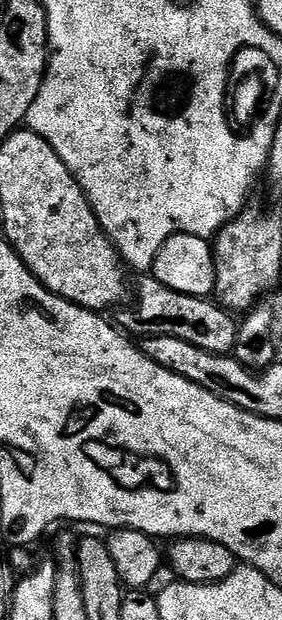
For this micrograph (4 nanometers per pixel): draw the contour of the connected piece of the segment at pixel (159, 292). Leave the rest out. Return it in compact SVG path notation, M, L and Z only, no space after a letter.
M151 274L144 276L146 277L139 284L139 297L136 298L135 305L132 308L124 307L118 313L120 316L117 324L124 333L135 338L149 336L181 338L181 342L189 342L218 356L230 353L234 349L239 326L236 317L226 308L211 298L175 293L168 286L163 286L161 282L155 280Z

